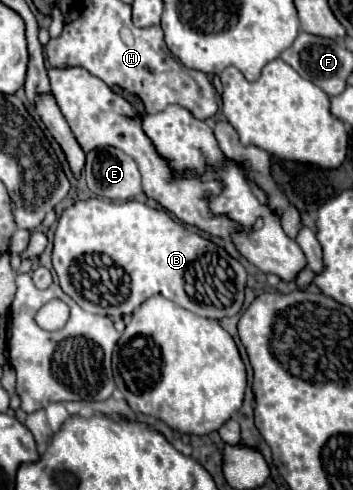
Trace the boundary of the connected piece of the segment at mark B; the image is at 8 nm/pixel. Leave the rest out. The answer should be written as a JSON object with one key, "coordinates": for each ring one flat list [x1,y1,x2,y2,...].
{"coordinates":[[92,198,77,201,64,209,54,235,52,265,58,273,64,293,68,293,84,311,106,317,112,317,112,313,132,315,146,299,156,293,162,293,166,299,178,303,180,307,208,319,234,317,244,303,246,271,236,259,232,259,210,239,188,231,166,211,152,209,140,201,112,203]]}

